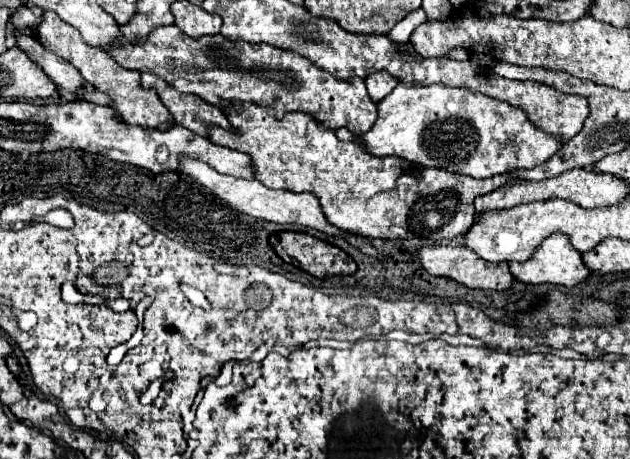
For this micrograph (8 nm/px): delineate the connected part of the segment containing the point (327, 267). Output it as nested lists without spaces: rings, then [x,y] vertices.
[[[279,231],[269,237],[269,245],[285,263],[293,263],[313,277],[351,275],[357,271],[355,261],[343,249],[309,233]]]

